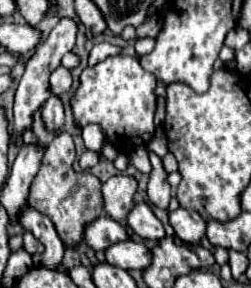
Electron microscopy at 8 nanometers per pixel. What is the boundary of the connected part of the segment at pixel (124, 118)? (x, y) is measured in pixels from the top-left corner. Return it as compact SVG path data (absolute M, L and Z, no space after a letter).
M108 56L92 68L86 68L80 76L80 88L72 96L72 110L76 124L82 128L90 122L102 126L106 138L120 150L132 152L138 146L146 146L154 134L154 110L156 110L156 86L154 74L146 72L138 58L132 56Z

